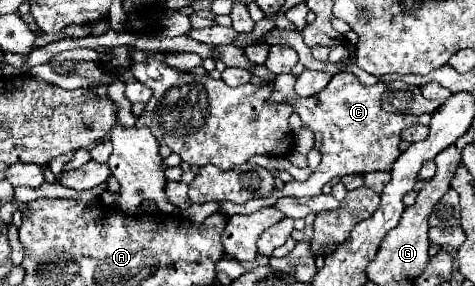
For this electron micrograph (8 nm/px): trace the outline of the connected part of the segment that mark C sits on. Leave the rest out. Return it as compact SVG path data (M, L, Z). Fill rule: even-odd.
M336 73L332 81L316 95L312 97L298 97L294 91L296 77L294 75L278 75L274 81L274 93L272 101L276 103L288 103L294 107L294 111L300 115L302 123L310 127L316 135L316 149L322 153L322 161L318 169L312 173L308 181L290 181L286 189L274 189L268 197L252 199L245 204L236 204L231 201L219 202L221 212L227 216L235 214L248 215L259 211L264 207L271 207L280 197L314 197L322 193L322 187L330 183L336 175L348 175L358 173L366 175L372 171L390 171L392 163L400 155L400 131L404 127L416 125L416 115L404 115L404 113L388 113L382 109L382 93L386 85L380 81L372 87L364 87L356 75L352 73Z

